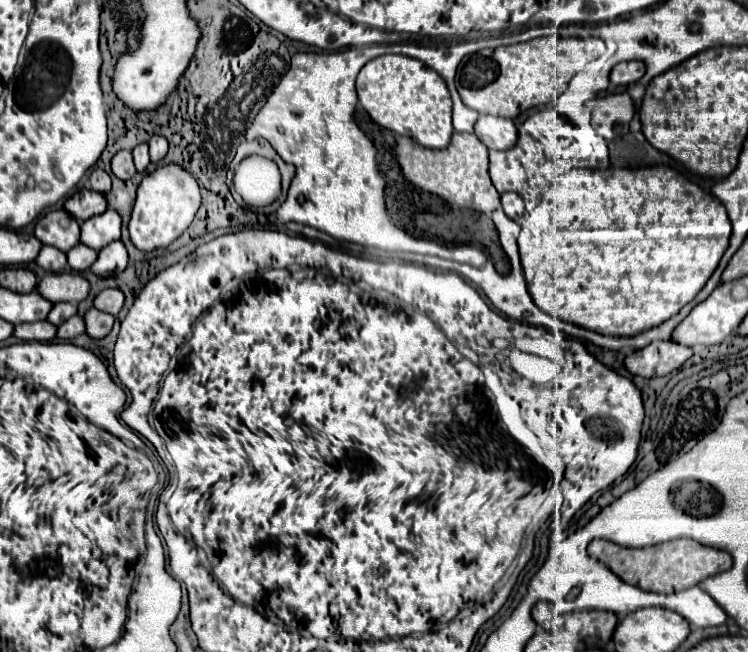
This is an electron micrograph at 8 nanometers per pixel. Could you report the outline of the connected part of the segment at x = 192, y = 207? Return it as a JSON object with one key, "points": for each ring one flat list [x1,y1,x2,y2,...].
{"points":[[166,164,156,168,154,172,146,174,138,186,136,204,128,224,134,246,146,252,154,248,166,248,192,224,198,208,200,208,200,186,188,170,180,168,178,164]]}

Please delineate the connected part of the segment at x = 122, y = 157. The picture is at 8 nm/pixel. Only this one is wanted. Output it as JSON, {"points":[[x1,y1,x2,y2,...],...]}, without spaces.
{"points":[[120,150,112,158,112,174,118,176,120,180,128,180,128,178,132,178,136,174,136,166,134,166,130,150]]}

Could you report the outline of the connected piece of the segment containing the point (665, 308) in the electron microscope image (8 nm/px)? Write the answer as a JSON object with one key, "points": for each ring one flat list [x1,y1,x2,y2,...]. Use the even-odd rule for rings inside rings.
{"points":[[668,166,628,172,574,168,540,194,540,202,526,210,518,236,528,292,538,308,558,320,606,336,634,336,678,314,716,270,732,232,722,202]]}

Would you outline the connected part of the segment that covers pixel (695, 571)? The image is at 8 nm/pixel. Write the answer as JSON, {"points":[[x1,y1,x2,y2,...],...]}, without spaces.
{"points":[[592,540,588,544,588,552,602,564,606,564,624,582,648,592,662,592,662,594,686,590,690,586,696,586,700,580,724,572,732,566,732,556,728,552,698,544,694,540,670,540,648,548,622,548,608,540]]}

